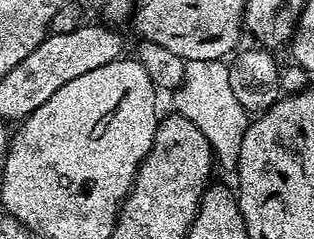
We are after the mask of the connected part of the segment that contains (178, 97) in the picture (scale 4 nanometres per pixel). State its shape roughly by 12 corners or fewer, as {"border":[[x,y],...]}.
{"border":[[219,59],[185,64],[177,114],[233,170],[250,115]]}

